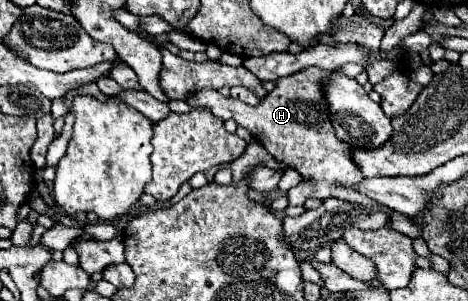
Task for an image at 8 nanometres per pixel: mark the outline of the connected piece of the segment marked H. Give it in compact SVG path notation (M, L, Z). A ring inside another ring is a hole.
M306 68L304 72L296 72L292 76L280 78L276 82L276 88L258 106L248 106L240 100L226 98L220 92L208 90L208 88L194 92L190 98L186 98L186 102L192 108L208 108L214 116L222 120L234 118L240 126L248 128L254 134L254 138L262 146L266 146L266 150L278 162L284 162L290 168L298 168L302 176L316 180L316 184L298 184L298 188L290 188L288 192L290 206L302 206L308 198L324 200L328 196L336 196L354 204L368 204L368 208L386 210L388 216L392 218L390 226L394 230L410 238L418 238L420 228L416 228L416 224L408 220L404 214L392 212L380 206L378 202L368 200L368 196L360 196L358 192L352 192L352 184L356 184L356 180L362 180L362 178L360 178L360 170L352 164L350 146L334 136L334 128L326 112L326 102L322 96L322 80L326 80L330 74L332 72L324 72L320 68ZM336 184L340 184L340 188L336 188Z

